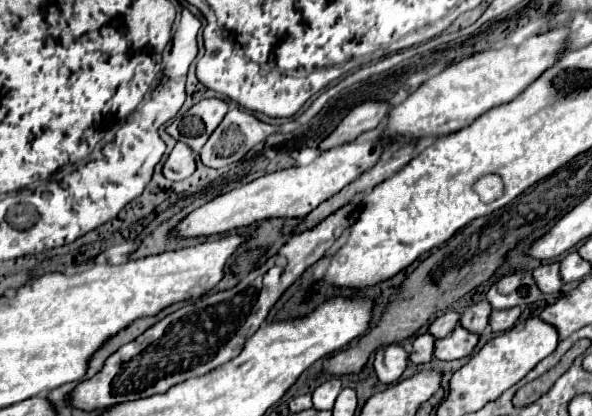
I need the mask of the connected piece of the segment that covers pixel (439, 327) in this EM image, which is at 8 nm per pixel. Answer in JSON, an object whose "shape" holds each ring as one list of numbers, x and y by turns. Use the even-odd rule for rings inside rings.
{"shape":[[449,311,449,313,441,315,441,317,437,317,437,319,429,325,429,333,431,333,435,339,447,337,447,335,455,329,455,325,457,325,457,323,459,323,459,313]]}

